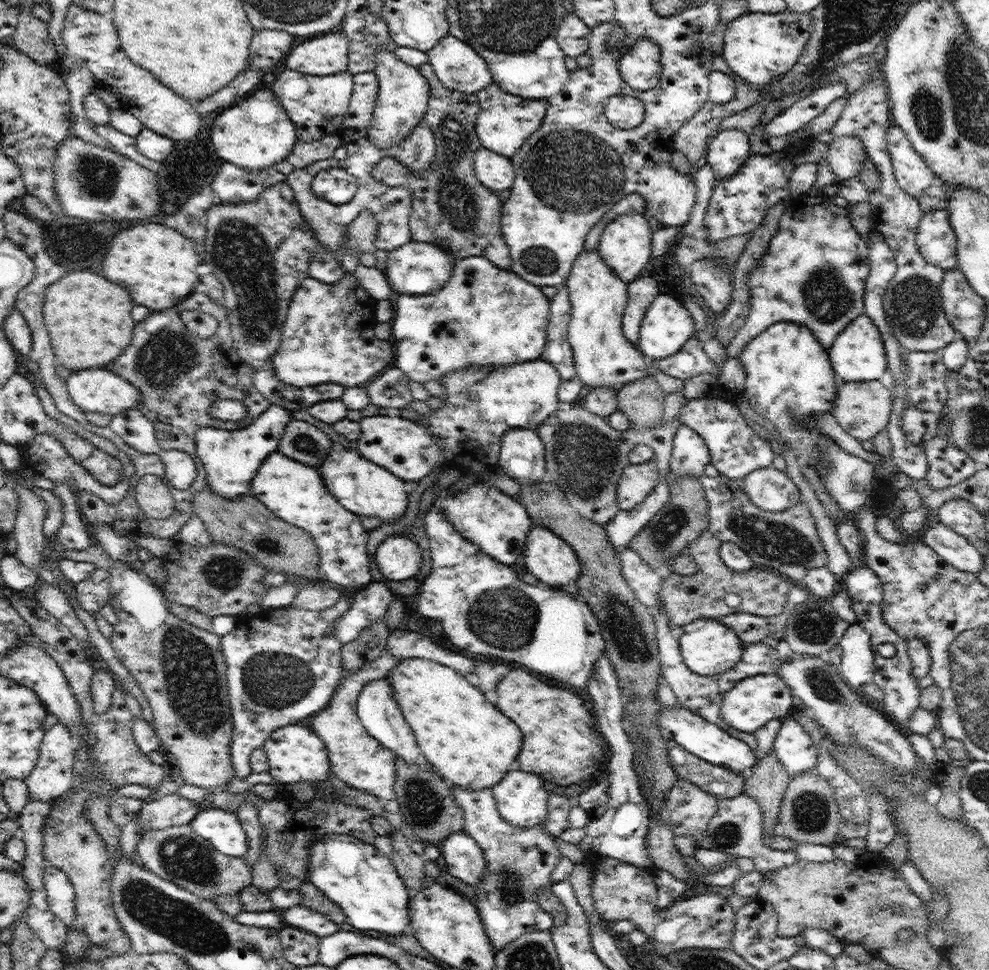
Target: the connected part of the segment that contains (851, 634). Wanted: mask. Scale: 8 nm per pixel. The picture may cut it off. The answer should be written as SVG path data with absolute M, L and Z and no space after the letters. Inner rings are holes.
M859 623L849 625L838 645L842 648L842 658L838 665L844 682L860 695L868 694L884 700L884 692L874 682L875 649L871 644L871 634Z

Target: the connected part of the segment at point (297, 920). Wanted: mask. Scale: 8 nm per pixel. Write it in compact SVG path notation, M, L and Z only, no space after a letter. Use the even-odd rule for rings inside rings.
M301 904L291 906L291 908L279 913L285 926L295 927L306 933L315 934L320 939L339 932L339 926L324 914L313 912Z

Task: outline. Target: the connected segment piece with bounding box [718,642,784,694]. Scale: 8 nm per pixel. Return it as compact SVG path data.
M754 642L744 646L740 661L718 676L719 690L724 694L736 685L736 682L746 677L776 673L782 661L784 658L780 656L778 650L766 642Z

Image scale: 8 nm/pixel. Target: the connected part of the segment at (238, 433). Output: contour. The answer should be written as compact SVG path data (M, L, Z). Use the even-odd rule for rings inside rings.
M272 404L260 414L256 421L241 430L224 430L214 426L204 426L195 435L195 448L206 471L207 486L222 497L240 497L250 494L252 479L262 461L278 451L280 438L285 427L294 417L288 409Z

